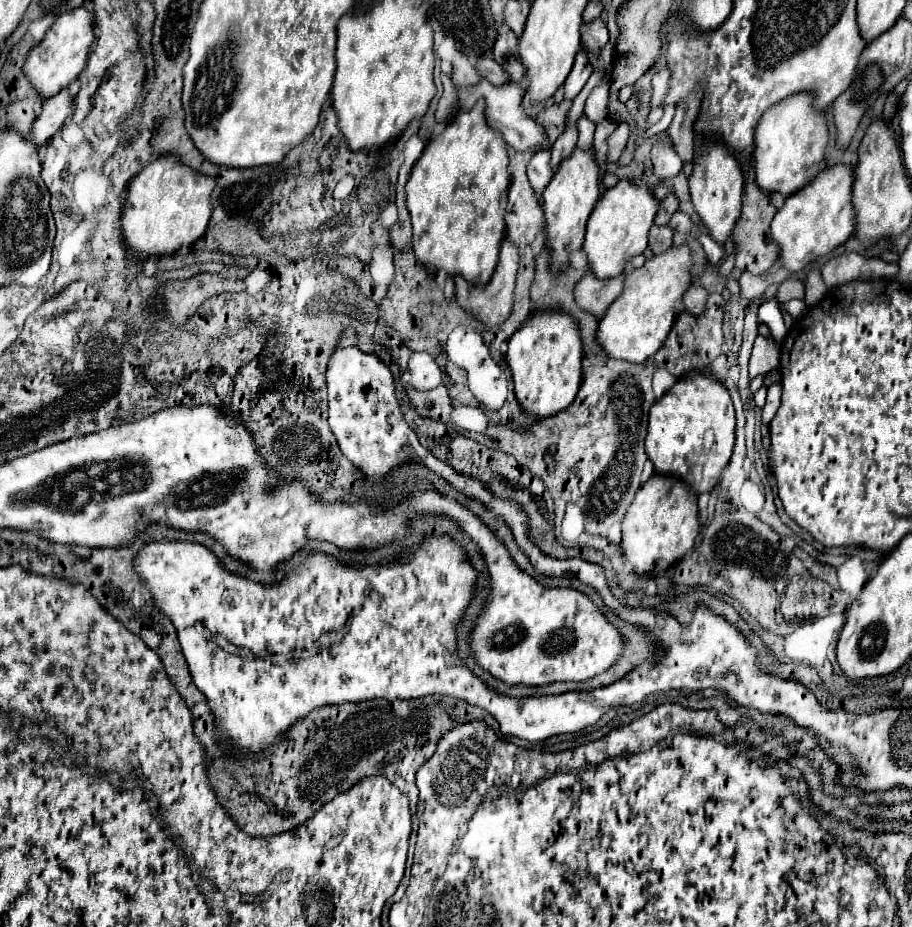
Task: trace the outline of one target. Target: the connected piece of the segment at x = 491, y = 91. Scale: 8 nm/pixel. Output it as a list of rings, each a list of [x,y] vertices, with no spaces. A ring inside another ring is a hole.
[[[485,78],[481,80],[481,96],[479,96],[479,98],[483,98],[486,106],[489,107],[489,110],[485,112],[487,113],[487,120],[489,120],[487,124],[489,124],[493,130],[501,132],[503,138],[505,138],[505,142],[507,142],[511,148],[519,150],[519,152],[523,152],[523,150],[527,150],[527,148],[541,148],[541,142],[543,142],[543,138],[545,138],[543,126],[537,124],[533,118],[529,118],[529,116],[523,112],[523,108],[521,108],[523,94],[525,94],[525,90],[521,88],[521,84],[501,84],[501,86],[495,86],[495,84],[491,84],[491,82],[485,80]]]

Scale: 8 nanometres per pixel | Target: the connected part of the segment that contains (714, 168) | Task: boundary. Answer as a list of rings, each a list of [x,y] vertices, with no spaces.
[[[719,144],[703,146],[695,152],[693,160],[693,176],[689,178],[691,200],[695,212],[701,216],[703,224],[707,226],[711,238],[721,246],[733,236],[735,224],[741,218],[741,196],[743,196],[743,172],[737,160]]]

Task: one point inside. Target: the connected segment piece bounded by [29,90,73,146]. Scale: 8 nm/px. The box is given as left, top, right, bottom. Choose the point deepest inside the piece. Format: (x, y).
(55, 110)

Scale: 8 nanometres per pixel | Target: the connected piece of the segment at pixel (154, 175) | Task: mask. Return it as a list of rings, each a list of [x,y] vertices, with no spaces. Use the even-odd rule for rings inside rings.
[[[159,156],[151,164],[147,164],[127,186],[127,198],[123,202],[123,222],[121,222],[121,234],[123,242],[143,254],[143,256],[169,256],[175,254],[181,246],[191,246],[199,238],[203,238],[209,218],[211,218],[211,192],[215,188],[215,180],[207,176],[199,176],[189,166],[183,166],[177,156]]]

